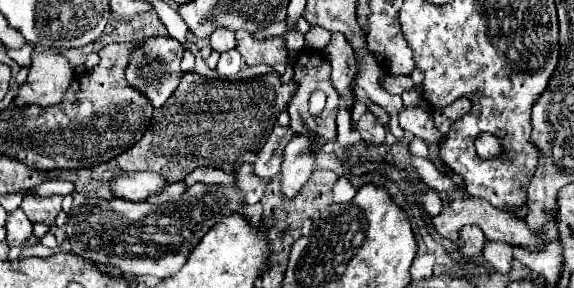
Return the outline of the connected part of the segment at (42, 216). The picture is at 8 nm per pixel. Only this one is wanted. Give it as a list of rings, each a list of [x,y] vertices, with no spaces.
[[[28,195],[20,207],[32,223],[44,223],[44,225],[52,227],[56,223],[56,215],[60,213],[60,203],[62,203],[62,197],[42,199],[42,197]]]

